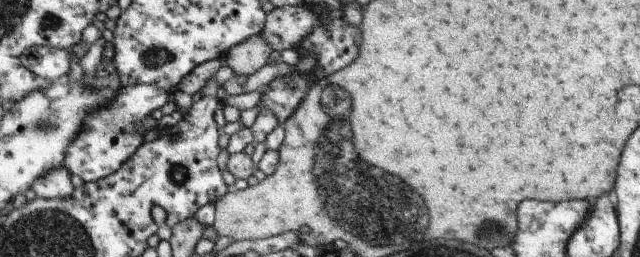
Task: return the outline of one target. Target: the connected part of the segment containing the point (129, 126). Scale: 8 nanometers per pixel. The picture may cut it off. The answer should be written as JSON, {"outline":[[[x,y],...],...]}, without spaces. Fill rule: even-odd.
{"outline":[[[125,85],[115,96],[111,107],[94,111],[91,118],[84,121],[83,131],[67,148],[65,166],[77,174],[84,182],[98,182],[116,174],[120,167],[136,154],[144,144],[143,124],[150,119],[152,112],[162,108],[170,93],[154,85]]]}

